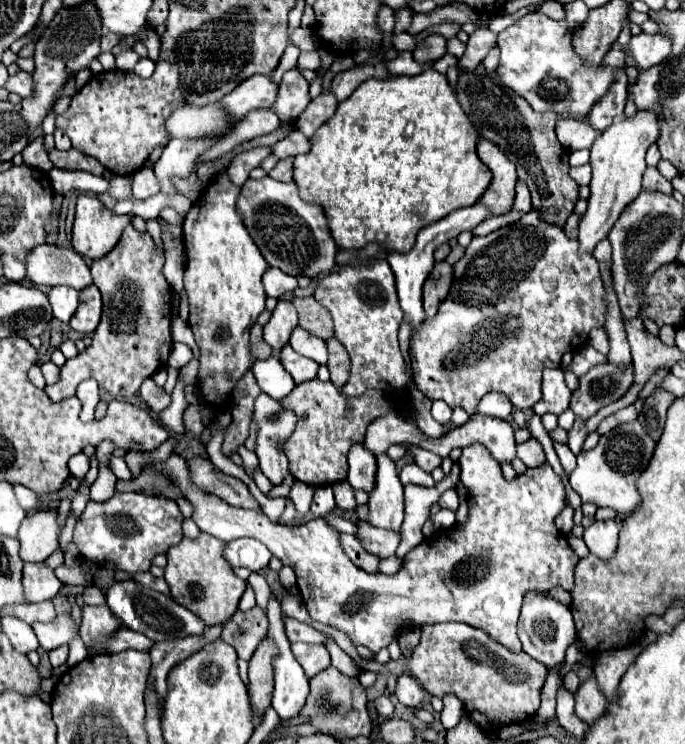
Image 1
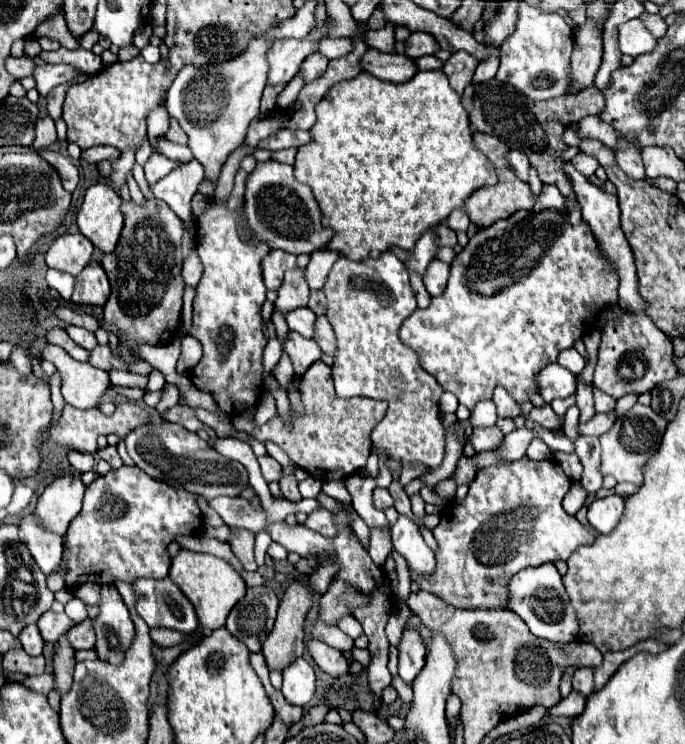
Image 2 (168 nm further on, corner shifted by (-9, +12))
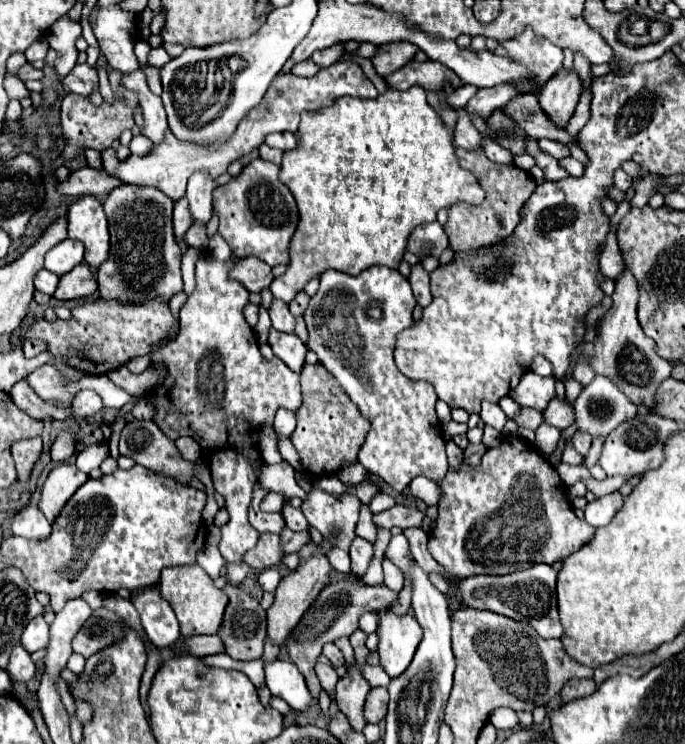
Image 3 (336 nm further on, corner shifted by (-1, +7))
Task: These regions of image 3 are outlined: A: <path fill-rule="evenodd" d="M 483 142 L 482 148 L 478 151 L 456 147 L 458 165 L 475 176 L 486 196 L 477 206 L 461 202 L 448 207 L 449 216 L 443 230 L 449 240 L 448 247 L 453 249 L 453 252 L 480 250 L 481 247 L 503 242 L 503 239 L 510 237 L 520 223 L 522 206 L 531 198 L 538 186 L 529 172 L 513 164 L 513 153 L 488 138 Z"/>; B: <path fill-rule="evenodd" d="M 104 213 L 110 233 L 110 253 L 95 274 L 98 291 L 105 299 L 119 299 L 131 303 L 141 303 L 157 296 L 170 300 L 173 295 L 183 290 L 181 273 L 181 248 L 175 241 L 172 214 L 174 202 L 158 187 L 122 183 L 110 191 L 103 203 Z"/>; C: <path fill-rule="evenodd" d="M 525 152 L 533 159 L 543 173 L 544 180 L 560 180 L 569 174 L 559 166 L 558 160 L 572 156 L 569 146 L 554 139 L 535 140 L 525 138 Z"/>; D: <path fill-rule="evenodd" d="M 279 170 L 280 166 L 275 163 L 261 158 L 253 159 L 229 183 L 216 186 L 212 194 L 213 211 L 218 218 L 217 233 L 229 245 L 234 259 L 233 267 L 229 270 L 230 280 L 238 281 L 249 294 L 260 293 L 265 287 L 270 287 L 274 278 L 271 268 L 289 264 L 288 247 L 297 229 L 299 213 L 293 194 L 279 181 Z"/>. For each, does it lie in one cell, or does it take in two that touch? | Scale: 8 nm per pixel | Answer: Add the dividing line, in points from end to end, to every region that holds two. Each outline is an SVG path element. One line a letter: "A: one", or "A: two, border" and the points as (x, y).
A: two, border (482, 147), (482, 151), (494, 162), (512, 164)
B: one
C: two, border (538, 140), (537, 143), (541, 149), (558, 159)
D: two, border (234, 259), (249, 255), (257, 256), (271, 267)

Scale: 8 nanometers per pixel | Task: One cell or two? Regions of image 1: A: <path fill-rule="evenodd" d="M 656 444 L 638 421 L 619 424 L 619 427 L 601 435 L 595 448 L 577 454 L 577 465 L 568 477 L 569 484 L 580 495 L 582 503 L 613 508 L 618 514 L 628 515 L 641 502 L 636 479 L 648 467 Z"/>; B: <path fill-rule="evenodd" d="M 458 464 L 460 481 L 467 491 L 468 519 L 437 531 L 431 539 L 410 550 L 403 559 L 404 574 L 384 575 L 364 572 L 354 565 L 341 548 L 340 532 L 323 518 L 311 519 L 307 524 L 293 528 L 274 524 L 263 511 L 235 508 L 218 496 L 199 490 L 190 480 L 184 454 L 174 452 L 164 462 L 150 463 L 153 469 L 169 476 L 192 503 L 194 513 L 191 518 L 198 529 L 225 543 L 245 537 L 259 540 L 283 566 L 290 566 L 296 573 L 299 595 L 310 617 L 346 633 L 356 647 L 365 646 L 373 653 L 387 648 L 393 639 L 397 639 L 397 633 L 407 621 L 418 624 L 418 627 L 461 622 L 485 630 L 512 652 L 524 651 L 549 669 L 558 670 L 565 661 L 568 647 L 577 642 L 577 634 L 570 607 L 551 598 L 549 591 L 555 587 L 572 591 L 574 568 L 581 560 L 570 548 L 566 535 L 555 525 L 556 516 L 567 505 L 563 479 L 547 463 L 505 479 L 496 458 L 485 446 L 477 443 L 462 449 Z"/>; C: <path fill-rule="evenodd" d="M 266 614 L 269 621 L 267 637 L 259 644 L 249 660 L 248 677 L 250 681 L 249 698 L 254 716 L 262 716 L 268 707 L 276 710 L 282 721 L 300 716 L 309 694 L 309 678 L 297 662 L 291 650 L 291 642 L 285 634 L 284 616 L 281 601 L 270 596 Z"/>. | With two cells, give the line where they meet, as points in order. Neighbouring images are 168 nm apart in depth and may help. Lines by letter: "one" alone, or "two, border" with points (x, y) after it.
A: one
B: two, border (548, 591), (530, 590), (522, 599), (516, 623), (516, 634), (522, 650)
C: two, border (266, 637), (272, 640), (278, 651), (278, 655), (272, 661), (271, 706)

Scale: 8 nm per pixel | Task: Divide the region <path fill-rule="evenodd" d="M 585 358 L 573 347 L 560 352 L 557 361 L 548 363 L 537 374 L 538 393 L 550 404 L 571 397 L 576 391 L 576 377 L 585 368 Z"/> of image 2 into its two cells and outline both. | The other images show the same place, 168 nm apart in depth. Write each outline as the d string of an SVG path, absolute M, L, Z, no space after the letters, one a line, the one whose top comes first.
M573 347L566 348L560 352L556 362L559 362L564 368L568 368L575 377L581 374L586 365L585 358Z
M556 361L543 367L543 370L538 372L536 381L538 393L547 404L556 399L569 398L576 391L575 375Z

